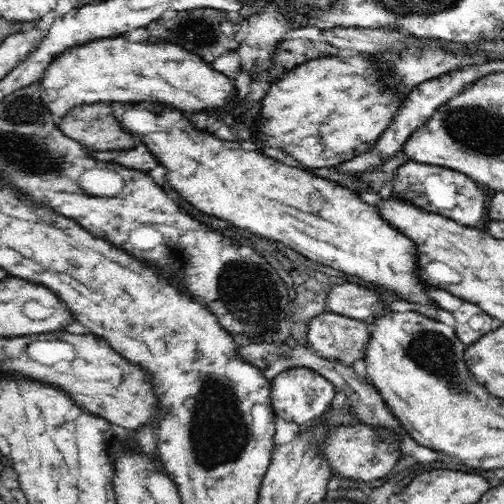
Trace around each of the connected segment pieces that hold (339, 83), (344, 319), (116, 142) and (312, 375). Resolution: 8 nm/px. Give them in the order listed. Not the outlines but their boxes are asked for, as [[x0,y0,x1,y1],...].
[[256,53,405,168],[308,312,370,366],[60,104,134,150],[269,366,337,425]]

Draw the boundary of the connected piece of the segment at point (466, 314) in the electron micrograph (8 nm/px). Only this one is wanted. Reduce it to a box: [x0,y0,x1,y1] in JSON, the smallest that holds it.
[452,301,493,346]

